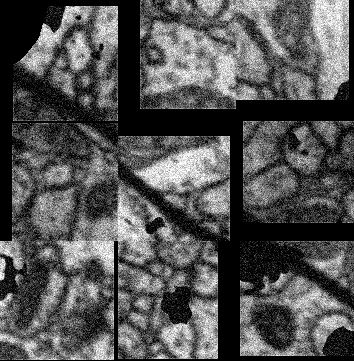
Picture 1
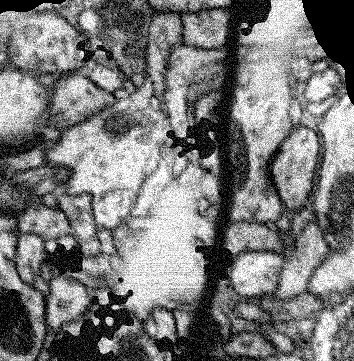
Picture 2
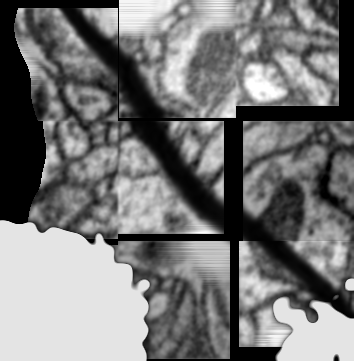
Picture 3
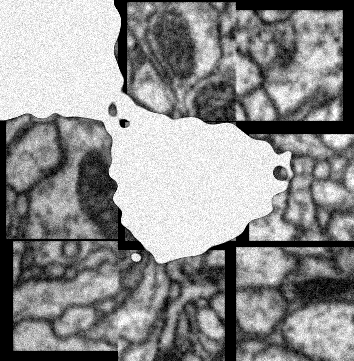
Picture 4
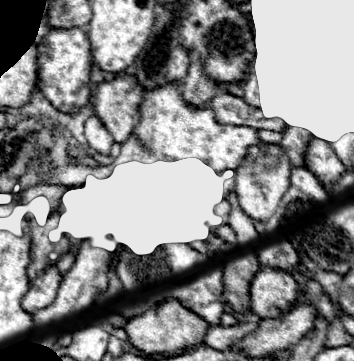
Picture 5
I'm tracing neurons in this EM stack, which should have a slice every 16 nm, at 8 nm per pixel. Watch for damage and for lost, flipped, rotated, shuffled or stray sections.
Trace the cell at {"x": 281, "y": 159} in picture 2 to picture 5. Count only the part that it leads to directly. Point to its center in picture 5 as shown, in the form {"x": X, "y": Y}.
{"x": 168, "y": 325}

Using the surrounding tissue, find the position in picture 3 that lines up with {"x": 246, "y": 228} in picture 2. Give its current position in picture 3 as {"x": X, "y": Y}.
{"x": 288, "y": 143}

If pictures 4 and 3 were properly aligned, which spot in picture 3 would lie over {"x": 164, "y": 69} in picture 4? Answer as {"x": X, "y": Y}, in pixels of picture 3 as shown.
{"x": 223, "y": 86}

